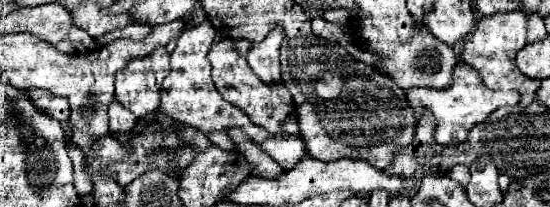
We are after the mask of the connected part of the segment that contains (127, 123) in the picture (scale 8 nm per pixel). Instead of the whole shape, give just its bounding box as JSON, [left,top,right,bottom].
[109,101,137,133]

